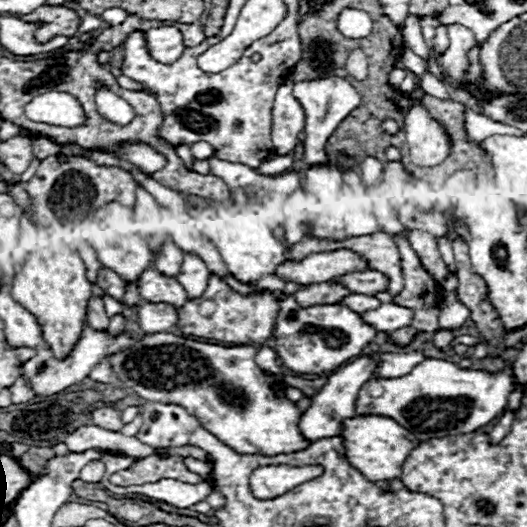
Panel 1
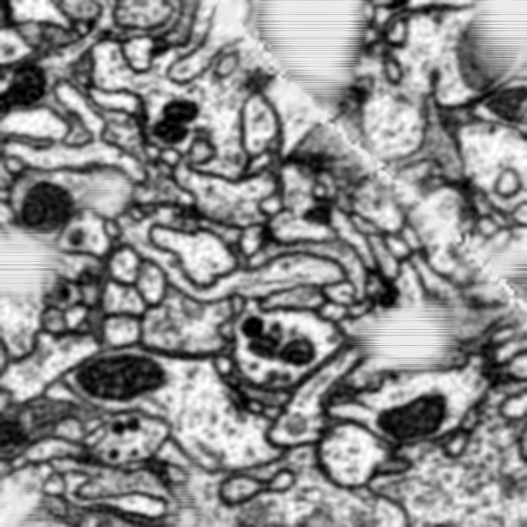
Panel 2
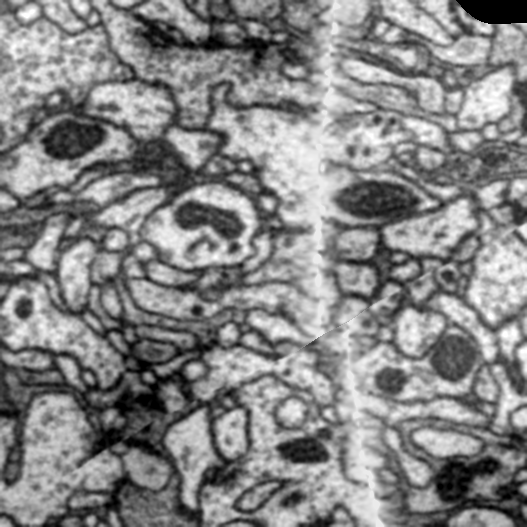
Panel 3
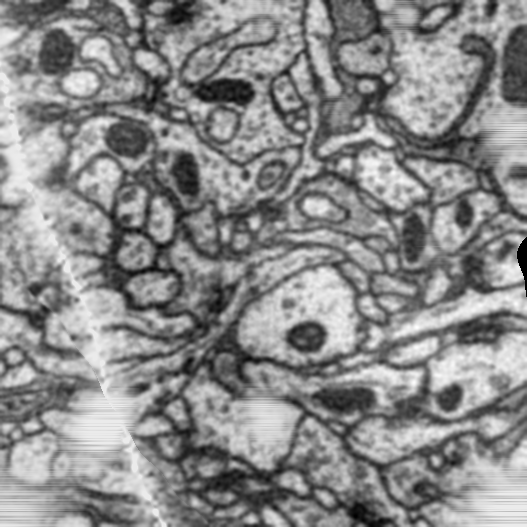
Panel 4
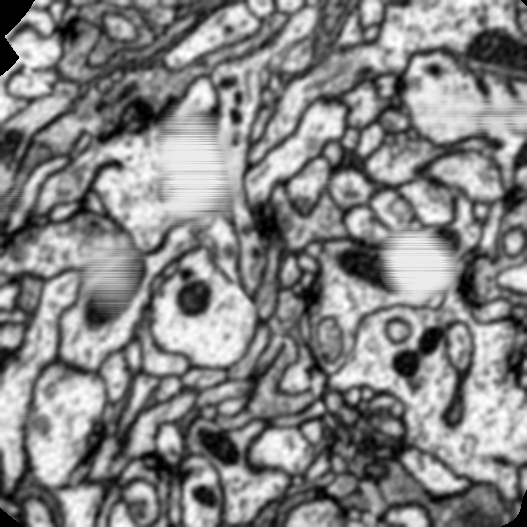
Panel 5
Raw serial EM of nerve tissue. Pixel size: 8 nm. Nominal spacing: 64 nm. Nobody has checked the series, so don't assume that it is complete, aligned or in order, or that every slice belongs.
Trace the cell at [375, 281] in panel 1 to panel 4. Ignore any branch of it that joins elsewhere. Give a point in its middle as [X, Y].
[382, 283]

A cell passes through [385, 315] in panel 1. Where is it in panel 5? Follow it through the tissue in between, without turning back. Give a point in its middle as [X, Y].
[169, 387]

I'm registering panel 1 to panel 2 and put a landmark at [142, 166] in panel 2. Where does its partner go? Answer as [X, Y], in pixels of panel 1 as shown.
[170, 154]

